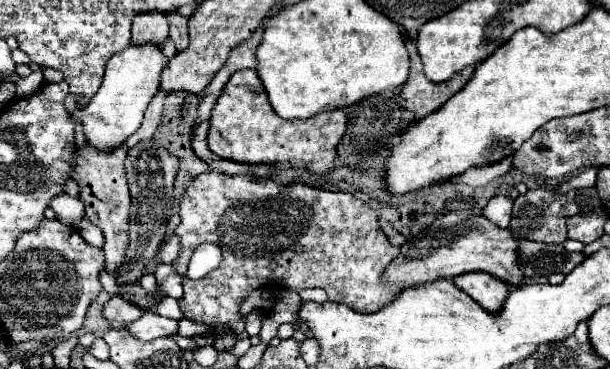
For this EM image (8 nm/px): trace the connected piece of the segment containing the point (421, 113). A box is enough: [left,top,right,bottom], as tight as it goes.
[395,41,475,119]

